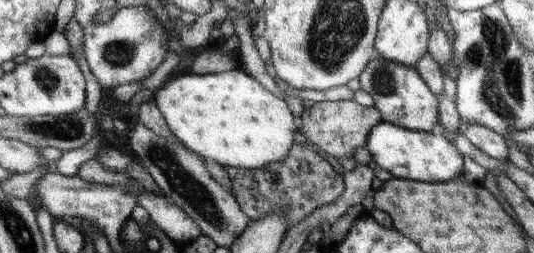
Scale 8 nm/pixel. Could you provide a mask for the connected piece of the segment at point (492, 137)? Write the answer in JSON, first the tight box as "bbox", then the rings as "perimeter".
{"bbox":[459,119,509,160],"perimeter":[[[461,119],[459,133],[465,135],[483,153],[498,160],[508,159],[509,147],[507,146],[507,141],[492,129],[483,127],[479,123],[465,123]]]}

